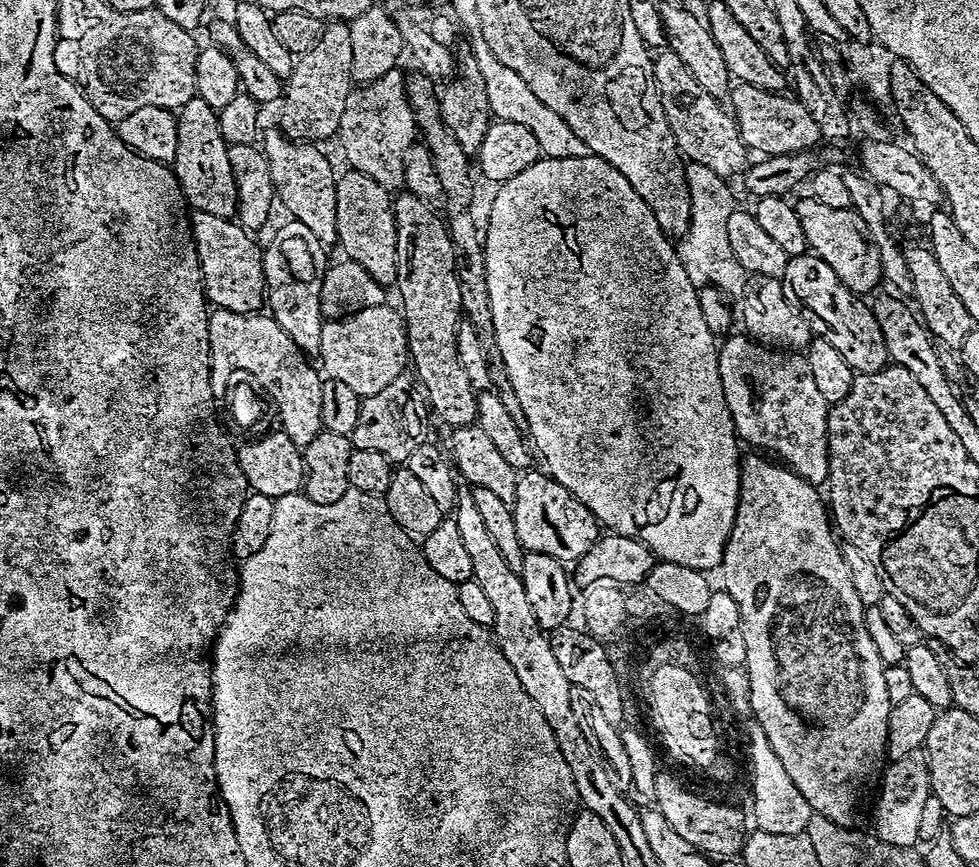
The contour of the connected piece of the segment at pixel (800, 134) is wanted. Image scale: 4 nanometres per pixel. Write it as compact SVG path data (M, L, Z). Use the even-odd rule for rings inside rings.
M737 83L730 92L730 111L740 127L742 142L761 157L781 156L791 152L806 152L821 143L818 122L810 118L810 110L792 94L758 90L758 86Z

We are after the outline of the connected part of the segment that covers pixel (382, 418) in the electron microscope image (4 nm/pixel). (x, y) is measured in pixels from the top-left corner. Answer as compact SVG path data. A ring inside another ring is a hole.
M405 374L394 378L390 386L383 390L378 390L378 394L370 394L363 397L358 410L358 426L354 426L351 434L352 447L358 450L375 450L382 454L387 460L391 460L393 465L403 465L429 439L428 436L428 416L430 420L430 409L425 393L418 387L417 381L411 375Z

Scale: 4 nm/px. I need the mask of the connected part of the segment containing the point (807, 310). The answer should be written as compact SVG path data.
M811 254L790 256L784 275L779 279L786 298L802 309L813 337L830 342L830 346L834 346L834 350L846 358L853 373L874 374L888 367L890 361L886 342L871 307L867 303L863 304L860 301L863 299L846 287L838 274L834 274L834 270L822 262L822 258Z

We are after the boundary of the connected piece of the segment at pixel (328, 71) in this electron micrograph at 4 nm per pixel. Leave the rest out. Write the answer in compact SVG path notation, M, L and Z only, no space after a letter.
M344 22L329 23L318 42L314 42L314 47L302 53L293 63L292 72L286 77L286 87L282 92L284 113L278 121L284 135L291 140L324 142L320 140L332 140L337 135L347 96L354 89L351 74L353 43L348 27Z

